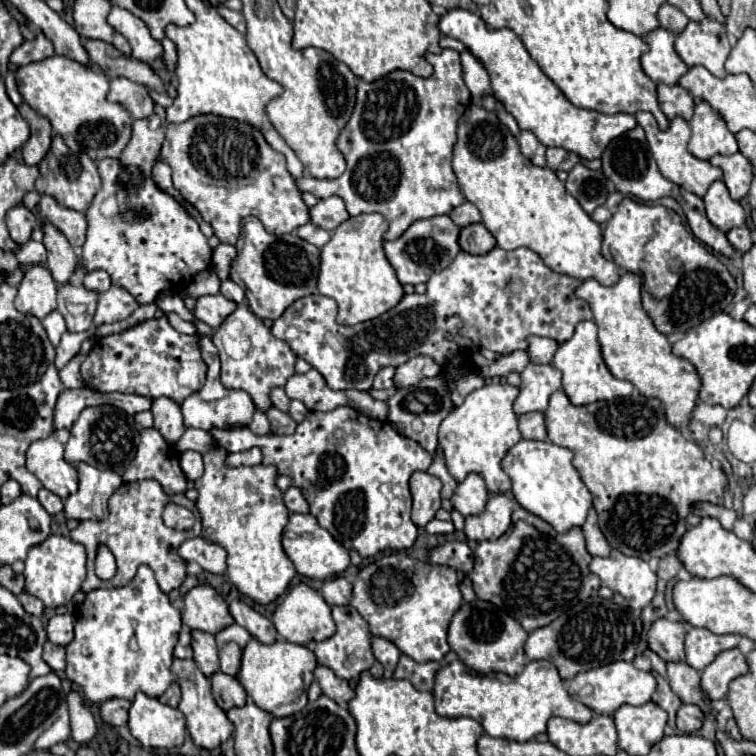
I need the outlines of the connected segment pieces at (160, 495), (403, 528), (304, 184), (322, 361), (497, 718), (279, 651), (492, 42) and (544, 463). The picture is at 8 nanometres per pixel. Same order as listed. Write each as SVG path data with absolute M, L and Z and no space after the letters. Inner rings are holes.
M134 481L134 483L124 483L110 499L110 515L102 521L80 521L80 525L70 533L70 539L76 543L82 543L86 547L86 557L88 557L88 577L82 585L82 591L88 593L92 589L114 589L114 587L122 587L126 583L132 581L132 577L136 575L136 569L140 565L148 565L154 575L156 581L160 585L160 589L164 593L170 593L172 589L178 589L180 583L186 577L186 561L180 559L178 555L178 545L190 537L200 535L200 513L196 509L196 503L190 501L186 495L174 495L168 497L160 483L156 481ZM168 501L174 501L186 509L190 509L196 515L196 525L188 531L178 531L178 529L170 529L162 523L162 509L166 507ZM98 543L106 543L110 547L110 551L116 557L118 563L118 571L112 577L112 581L102 581L96 577L94 573L94 557L96 557L96 545Z
M338 407L326 413L308 413L306 419L296 427L294 435L254 435L248 427L232 429L212 429L210 431L220 447L226 451L246 451L250 447L260 447L266 465L276 465L278 473L292 477L292 485L300 487L310 503L310 513L318 523L332 533L332 537L346 549L356 549L362 557L372 557L384 549L410 549L416 541L416 525L410 519L412 495L408 489L408 479L414 471L426 471L432 463L432 455L426 453L416 441L402 437L389 423L362 417L352 407ZM382 485L392 485L394 497L402 501L400 509L390 505L390 499L380 491Z
M442 49L442 53L426 55L428 63L434 67L432 77L422 79L410 71L392 71L386 77L366 83L358 81L358 99L354 113L340 133L338 149L346 157L346 171L338 179L298 179L300 191L310 191L316 197L338 195L344 199L350 215L380 213L388 219L390 227L384 239L398 239L414 221L428 219L436 215L448 215L454 207L464 203L456 175L452 171L452 149L456 145L456 125L460 115L470 105L470 91L462 79L460 53L454 49Z
M494 247L486 255L470 255L466 251L460 251L458 257L452 261L452 265L434 273L428 279L428 283L426 283L428 289L424 295L420 295L420 293L404 295L396 307L392 307L378 319L364 321L354 327L340 325L340 323L336 323L336 313L338 313L336 301L330 297L324 297L320 293L314 293L314 295L294 301L282 313L282 317L278 317L274 321L272 333L278 339L286 341L298 357L306 359L314 369L318 369L324 375L328 387L332 387L332 389L370 391L372 381L380 369L400 367L416 355L432 357L440 365L440 375L446 381L446 387L450 389L452 403L462 405L464 399L468 397L468 393L472 393L474 389L480 389L484 385L484 377L478 373L476 367L472 367L472 359L468 357L468 353L456 341L450 341L446 335L448 333L458 335L462 329L476 329L480 345L488 345L490 351L505 354L518 351L518 349L526 351L528 337L532 337L532 335L548 337L558 343L564 343L574 335L574 327L578 321L592 319L590 305L576 297L576 289L580 287L580 283L582 281L578 281L570 275L562 275L562 273L548 269L544 265L544 261L540 259L540 255L536 255L528 247L520 247L514 251L504 251L500 247Z
M456 659L440 667L432 693L438 715L470 717L478 721L490 737L512 741L530 741L538 733L544 733L548 719L554 715L578 723L592 719L592 711L568 695L564 681L550 661L530 661L520 675L510 677L506 673L476 673Z
M250 639L242 653L238 681L260 709L266 709L274 717L288 717L304 709L304 705L308 703L306 689L314 681L312 671L316 663L316 655L312 655L306 645L296 645L288 641L276 641L266 645L258 639Z
M450 9L446 15L442 15L438 29L444 35L462 41L486 65L496 99L500 99L506 111L514 115L520 129L532 131L546 147L562 147L580 155L582 159L598 159L612 139L636 127L636 119L628 113L604 115L600 111L572 105L564 93L542 73L512 29L490 31L482 17L476 17L476 13L464 9Z
M520 439L502 459L502 469L512 479L514 499L530 513L548 521L556 531L564 533L576 525L584 525L588 509L592 507L592 495L580 473L572 465L574 453L552 441L528 441Z

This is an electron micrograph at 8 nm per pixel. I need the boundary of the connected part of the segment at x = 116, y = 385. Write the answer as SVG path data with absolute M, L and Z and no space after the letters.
M162 315L160 319L148 319L142 321L120 335L108 335L94 343L88 359L82 363L82 377L86 381L86 387L92 387L102 393L134 393L144 397L170 397L176 403L182 403L188 395L198 391L204 385L206 379L206 363L200 357L200 343L196 343L200 335L182 335L178 333L170 323L168 317Z

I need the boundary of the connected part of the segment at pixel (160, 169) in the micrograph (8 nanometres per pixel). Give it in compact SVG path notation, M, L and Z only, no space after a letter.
M160 159L156 161L156 165L154 165L154 169L152 169L152 179L154 179L154 183L156 183L162 191L166 191L166 193L178 197L178 191L176 191L174 185L172 185L172 171L170 171L170 167L168 167L166 163L162 163Z

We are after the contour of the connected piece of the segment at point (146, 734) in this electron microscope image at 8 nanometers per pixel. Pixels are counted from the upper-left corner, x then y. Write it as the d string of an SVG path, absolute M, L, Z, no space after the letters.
M136 693L132 701L128 711L128 727L132 737L146 747L170 749L182 745L186 737L184 715L144 693Z

